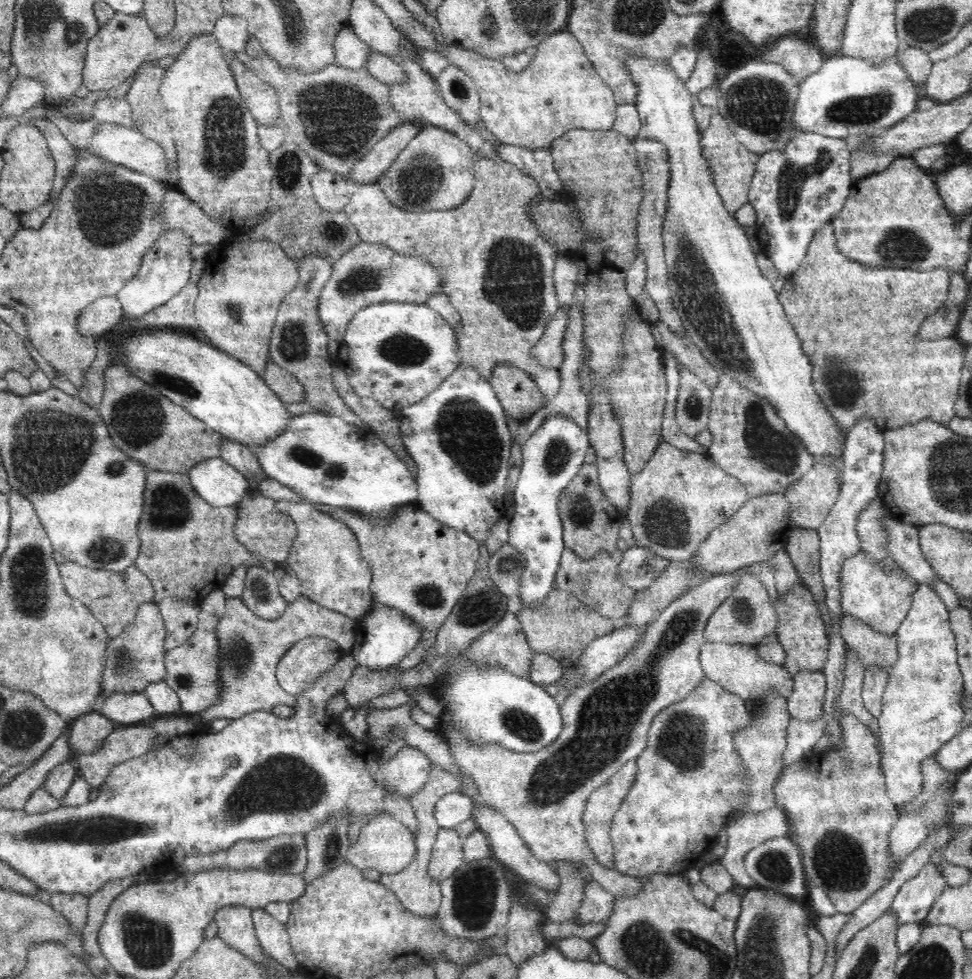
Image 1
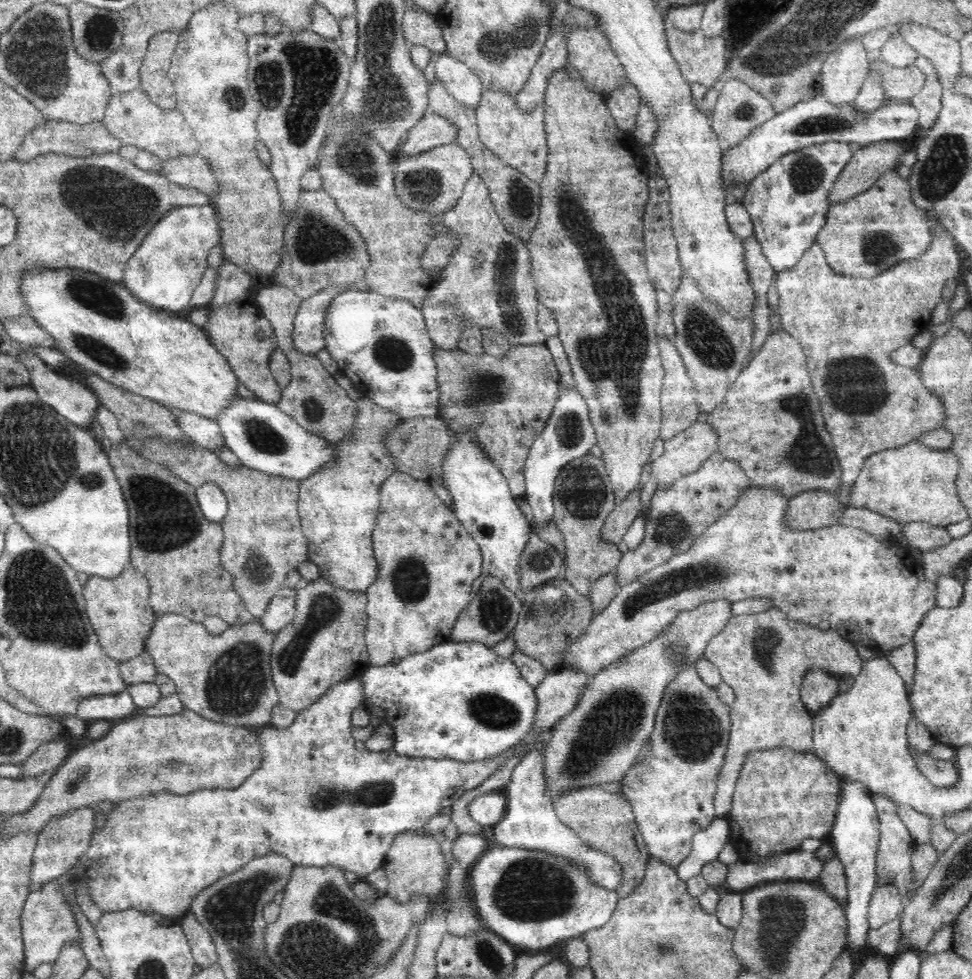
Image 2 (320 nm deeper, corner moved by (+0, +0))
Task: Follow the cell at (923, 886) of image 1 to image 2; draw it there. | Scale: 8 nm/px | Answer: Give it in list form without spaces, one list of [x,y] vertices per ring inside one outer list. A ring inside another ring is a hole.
[[[901,912],[899,916],[896,916],[896,920],[892,919],[877,929],[868,930],[868,946],[870,946],[870,951],[883,954],[888,958],[892,958],[898,953],[902,942]]]

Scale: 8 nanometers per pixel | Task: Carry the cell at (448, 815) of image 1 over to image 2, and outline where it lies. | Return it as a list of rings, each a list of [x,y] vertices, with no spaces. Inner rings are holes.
[[[504,790],[476,797],[468,806],[470,816],[482,826],[498,824],[506,812],[507,796]]]

